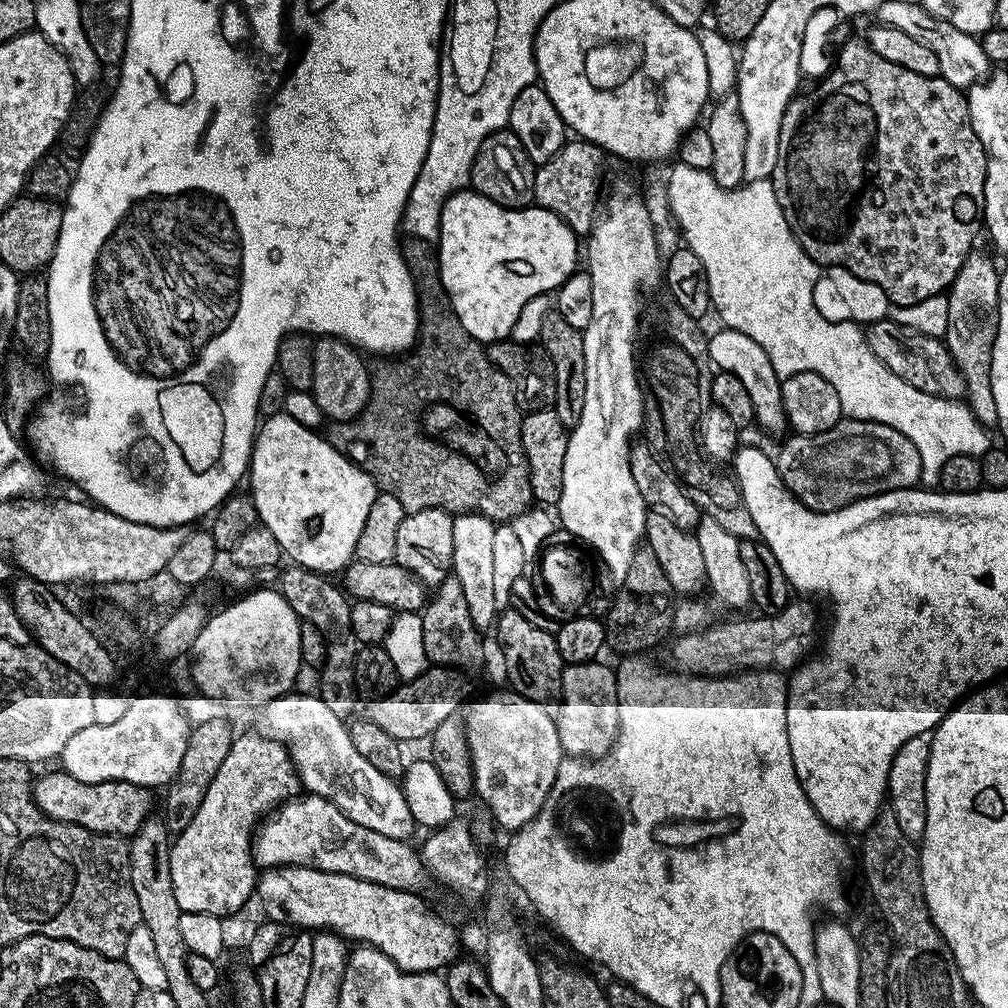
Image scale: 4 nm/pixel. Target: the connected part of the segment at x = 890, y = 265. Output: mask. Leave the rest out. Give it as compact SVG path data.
M851 38L839 49L840 57L835 57L834 67L819 81L813 92L793 96L786 106L786 114L782 118L782 130L778 138L778 162L771 174L774 194L778 194L778 206L782 206L782 214L786 214L786 222L798 238L802 250L814 263L829 268L845 268L866 282L874 282L882 286L889 305L914 306L914 302L922 302L922 298L941 295L951 289L954 278L966 262L969 252L973 251L976 235L981 235L984 223L984 191L986 190L986 170L988 155L974 134L974 126L970 122L968 97L959 88L955 88L944 77L923 76L914 74L914 70L906 70L906 66L898 66L874 50L863 39Z

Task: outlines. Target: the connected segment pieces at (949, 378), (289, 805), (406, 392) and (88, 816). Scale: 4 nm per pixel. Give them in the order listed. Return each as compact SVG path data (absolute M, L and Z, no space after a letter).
M890 318L867 325L866 335L874 358L878 358L878 362L882 362L890 374L898 374L902 382L910 382L914 390L940 396L943 400L965 399L964 379L943 339L910 330Z
M311 794L301 795L299 798L293 798L280 805L275 812L271 813L263 821L262 827L259 829L258 835L254 840L254 860L261 869L267 870L269 868L275 868L277 866L295 866L297 868L317 868L323 872L337 872L338 874L350 874L354 878L362 878L363 880L369 880L375 884L381 884L382 886L390 886L391 888L402 888L406 892L419 893L420 888L424 888L430 881L430 873L424 866L424 862L419 851L416 852L411 848L411 843L403 840L395 840L394 838L386 838L386 834L378 834L378 830L366 830L366 826L358 826L358 822L354 822L346 814L342 814L338 810L338 806L334 806L334 802L330 802L326 798L321 796L314 796Z
M408 236L403 241L402 251L404 261L412 275L412 281L416 284L416 305L420 308L420 330L416 333L414 347L407 354L399 358L380 358L375 365L370 368L370 394L366 406L360 411L360 415L354 420L347 422L332 422L327 425L326 439L330 446L334 446L339 452L344 453L349 460L359 464L366 474L376 484L379 491L386 494L394 494L398 502L402 502L405 513L417 512L418 510L430 510L431 508L445 508L447 512L453 514L463 514L465 512L479 512L487 520L493 522L511 522L527 512L533 507L532 491L530 490L530 470L526 462L526 454L522 446L522 430L520 422L522 419L522 409L514 398L514 390L510 386L510 378L490 362L485 345L476 340L462 322L458 322L458 314L454 314L454 306L450 302L450 294L442 282L440 273L440 258L437 249L429 241L422 238Z
M63 770L48 772L41 780L39 777L32 789L36 805L50 818L58 822L77 824L91 832L105 832L111 836L125 838L135 836L144 821L153 815L152 796L153 793L149 789L141 788L138 784L121 780L87 784L78 782L78 778Z

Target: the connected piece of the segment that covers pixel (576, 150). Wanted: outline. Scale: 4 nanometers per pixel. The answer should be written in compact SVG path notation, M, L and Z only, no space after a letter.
M574 138L560 148L558 155L539 165L536 170L533 201L539 207L548 209L556 216L562 217L577 236L588 235L596 221L598 214L596 170L600 156L602 157L601 151L596 145Z

